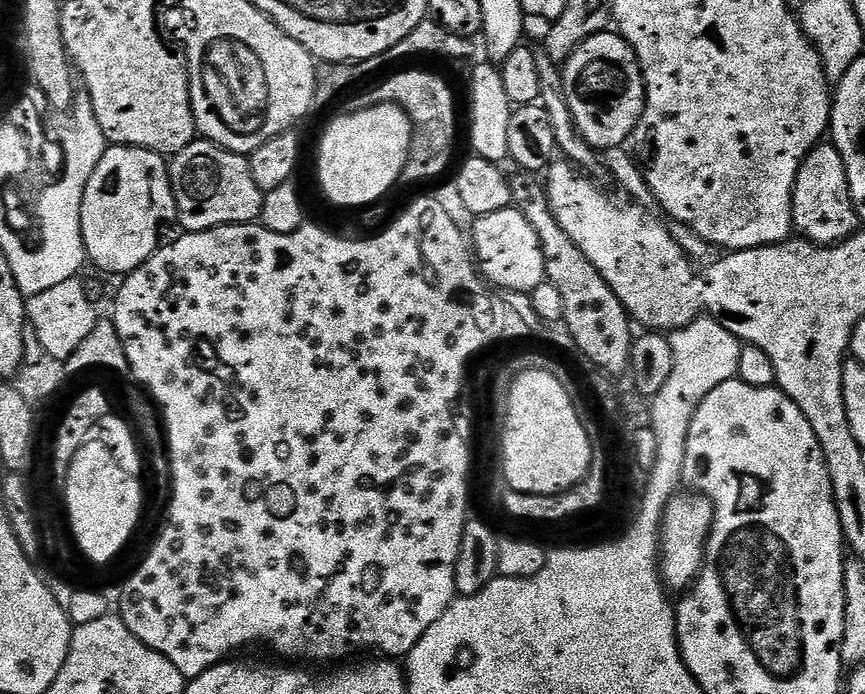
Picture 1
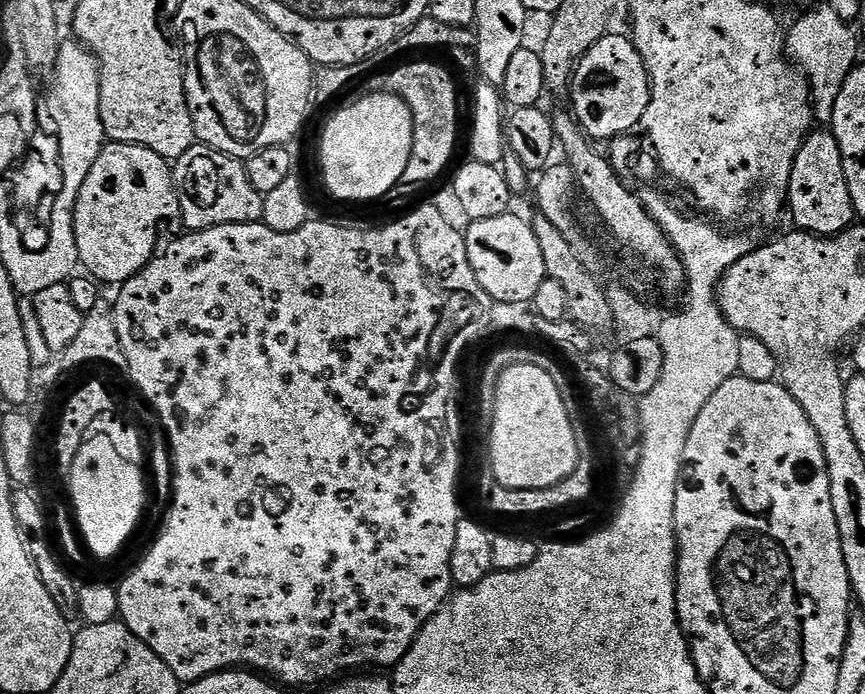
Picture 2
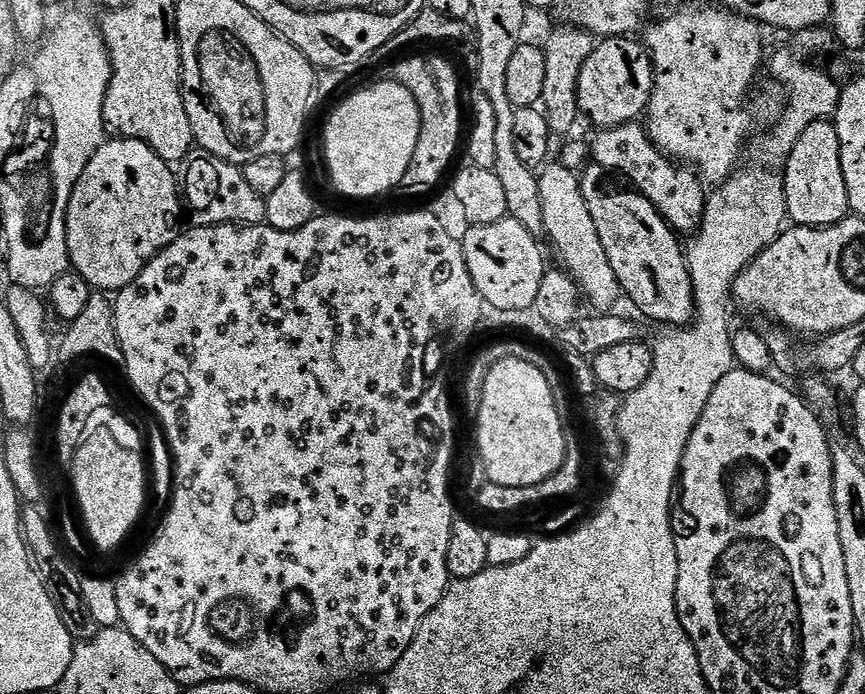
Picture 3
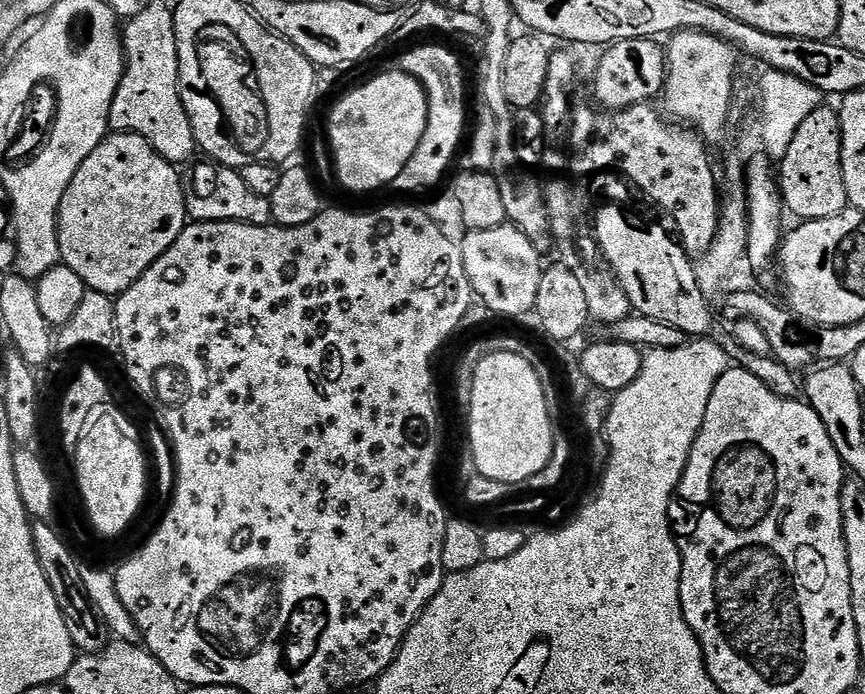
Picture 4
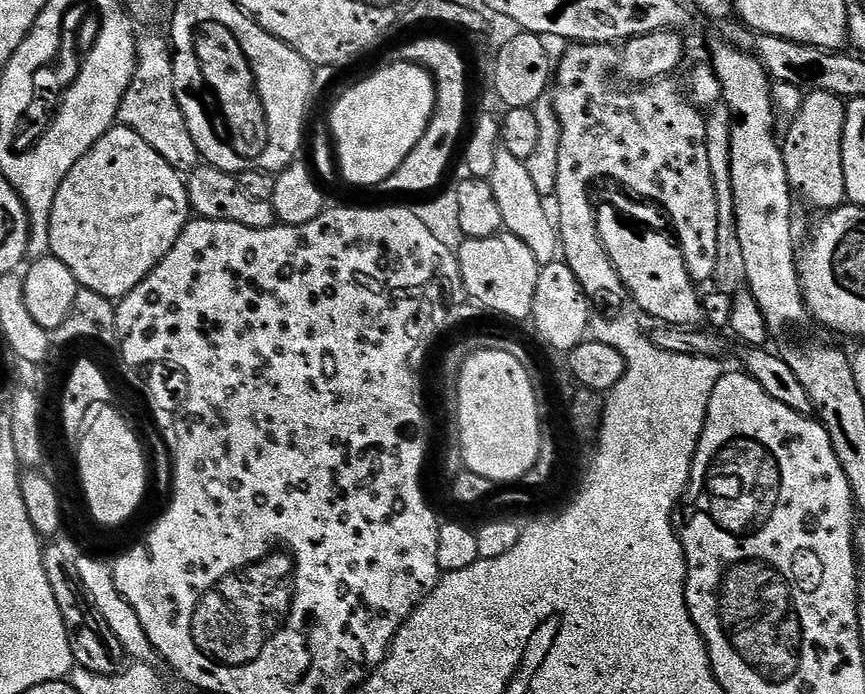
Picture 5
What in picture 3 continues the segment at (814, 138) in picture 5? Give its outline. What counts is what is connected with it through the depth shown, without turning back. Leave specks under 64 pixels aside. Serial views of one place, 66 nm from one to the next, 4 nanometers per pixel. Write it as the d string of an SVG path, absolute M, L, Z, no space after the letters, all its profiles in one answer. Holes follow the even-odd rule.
M831 119L810 122L806 130L802 130L802 138L794 142L794 150L782 173L784 193L788 207L787 219L793 225L802 228L828 228L848 219L848 191L846 178L842 174L842 158L838 130Z

